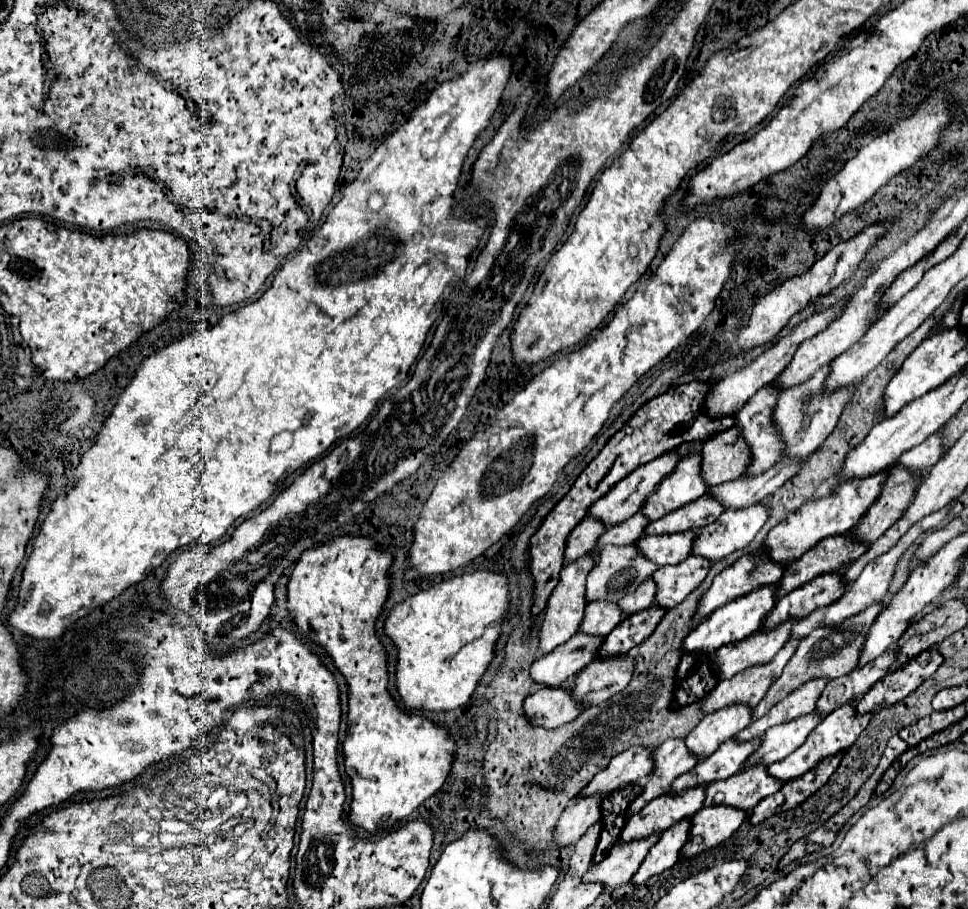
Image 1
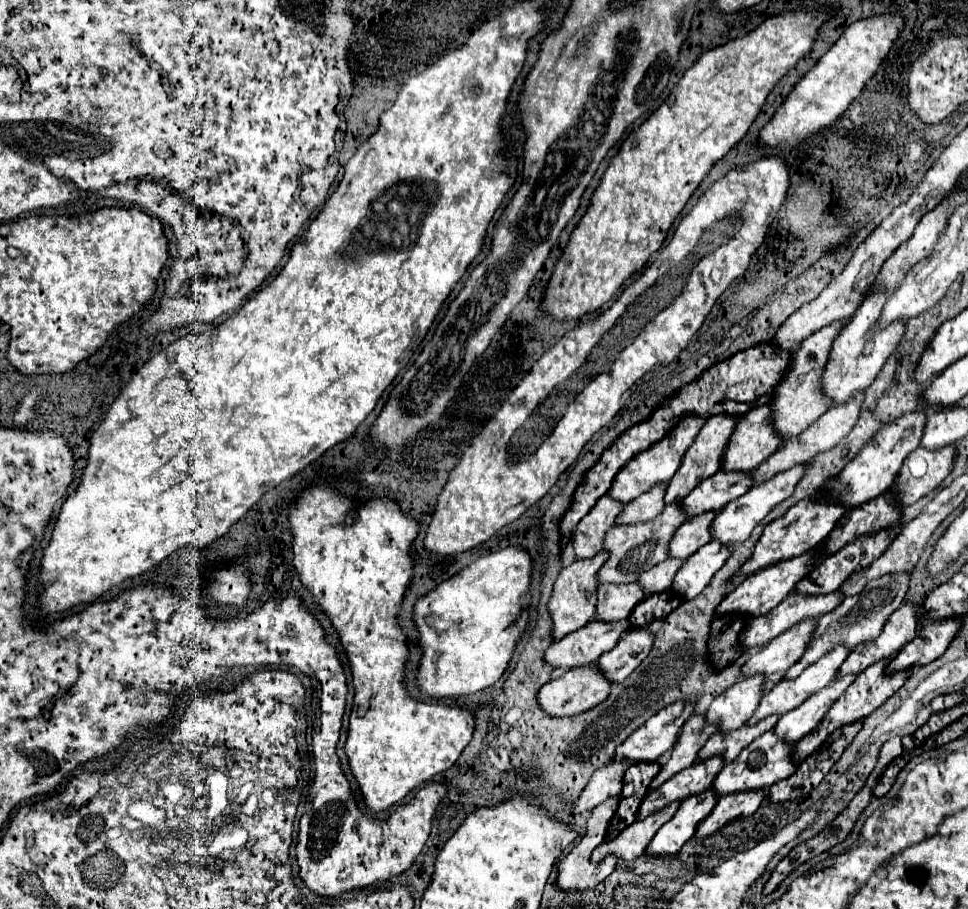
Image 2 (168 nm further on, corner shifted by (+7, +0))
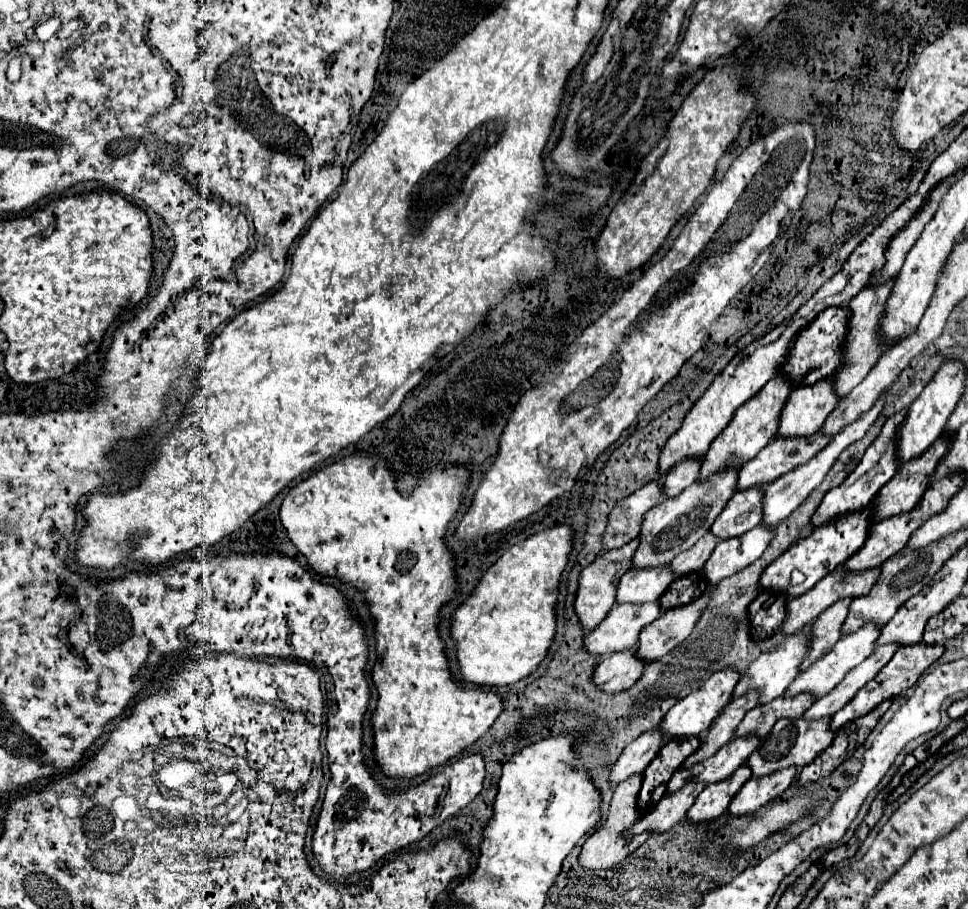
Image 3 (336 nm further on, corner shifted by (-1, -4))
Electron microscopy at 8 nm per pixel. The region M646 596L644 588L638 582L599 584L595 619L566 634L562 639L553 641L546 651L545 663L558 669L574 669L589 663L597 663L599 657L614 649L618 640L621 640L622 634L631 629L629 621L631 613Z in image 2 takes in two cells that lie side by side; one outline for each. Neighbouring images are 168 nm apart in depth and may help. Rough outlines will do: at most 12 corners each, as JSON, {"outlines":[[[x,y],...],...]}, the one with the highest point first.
{"outlines":[[[638,582],[599,584],[595,618],[630,618]],[[592,619],[553,641],[545,663],[574,669],[597,663],[629,629]]]}

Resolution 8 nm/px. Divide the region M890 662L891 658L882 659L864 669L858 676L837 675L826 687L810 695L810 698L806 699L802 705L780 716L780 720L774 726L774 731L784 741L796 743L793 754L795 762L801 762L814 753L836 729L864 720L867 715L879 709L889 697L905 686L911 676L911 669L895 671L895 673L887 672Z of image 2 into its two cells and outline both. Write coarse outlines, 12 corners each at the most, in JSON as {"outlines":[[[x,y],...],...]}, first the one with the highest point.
{"outlines":[[[891,658],[858,674],[820,724],[795,744],[795,762],[836,729],[864,720],[905,686]],[[837,675],[802,705],[774,731],[797,743],[820,724],[856,677]]]}

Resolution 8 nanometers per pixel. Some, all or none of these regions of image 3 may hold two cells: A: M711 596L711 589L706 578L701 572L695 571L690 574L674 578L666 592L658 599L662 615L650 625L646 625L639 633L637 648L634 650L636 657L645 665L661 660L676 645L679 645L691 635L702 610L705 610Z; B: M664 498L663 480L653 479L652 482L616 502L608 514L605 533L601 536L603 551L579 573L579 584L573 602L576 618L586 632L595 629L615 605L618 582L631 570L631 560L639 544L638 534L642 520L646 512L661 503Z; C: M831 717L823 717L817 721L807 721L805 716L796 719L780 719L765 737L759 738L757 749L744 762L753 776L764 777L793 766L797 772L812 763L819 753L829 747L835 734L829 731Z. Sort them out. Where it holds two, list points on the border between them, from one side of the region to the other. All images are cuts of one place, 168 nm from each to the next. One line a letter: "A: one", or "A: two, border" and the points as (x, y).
A: two, border (709, 589), (706, 589), (688, 604), (662, 612)
B: two, border (637, 538), (632, 538), (622, 546), (609, 551), (603, 550)
C: one

